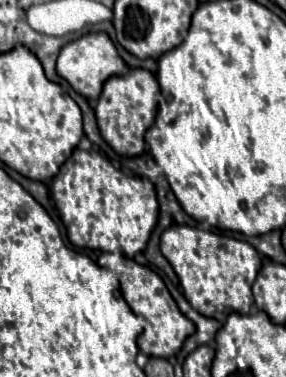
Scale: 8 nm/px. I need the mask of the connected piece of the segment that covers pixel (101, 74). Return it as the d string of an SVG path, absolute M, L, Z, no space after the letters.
M105 32L85 34L79 40L65 44L57 58L57 74L63 80L67 80L77 94L81 94L89 100L97 100L97 96L101 94L101 84L105 84L105 80L109 80L109 76L123 76L125 72L129 72L129 68L121 60L111 38Z

